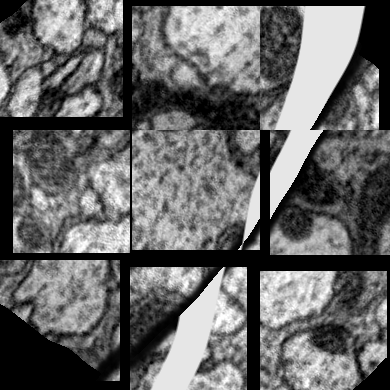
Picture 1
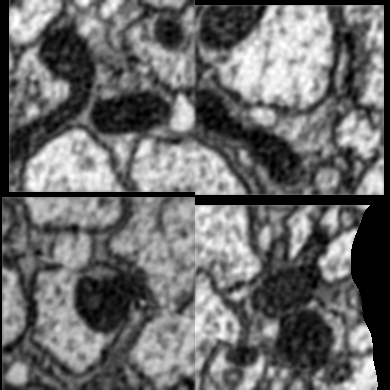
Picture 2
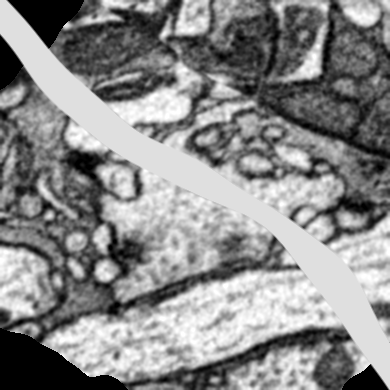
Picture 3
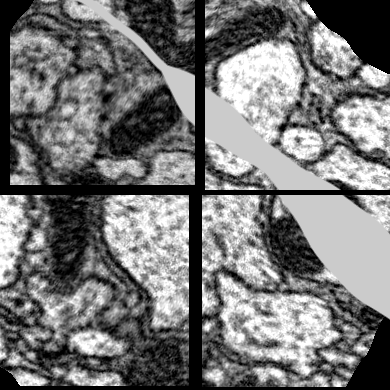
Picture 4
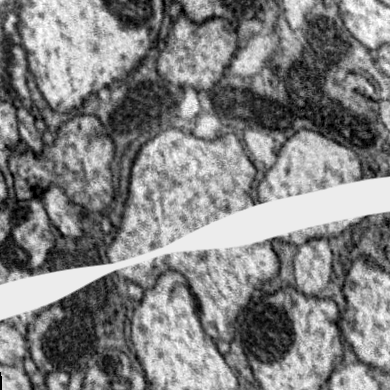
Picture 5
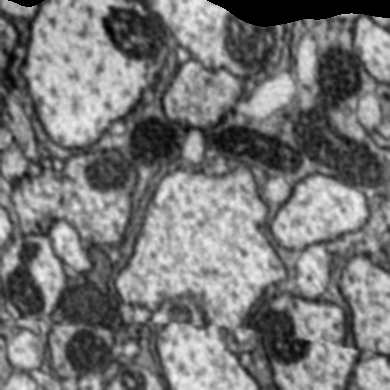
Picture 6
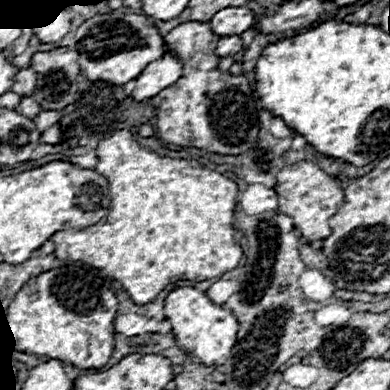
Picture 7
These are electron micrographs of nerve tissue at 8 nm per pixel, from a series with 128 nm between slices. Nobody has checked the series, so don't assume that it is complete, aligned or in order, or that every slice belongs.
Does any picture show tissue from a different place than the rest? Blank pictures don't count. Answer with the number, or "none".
3

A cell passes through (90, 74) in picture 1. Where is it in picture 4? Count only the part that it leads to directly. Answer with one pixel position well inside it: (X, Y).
(36, 336)

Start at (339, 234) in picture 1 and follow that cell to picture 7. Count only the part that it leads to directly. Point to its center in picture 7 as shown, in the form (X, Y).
(208, 332)

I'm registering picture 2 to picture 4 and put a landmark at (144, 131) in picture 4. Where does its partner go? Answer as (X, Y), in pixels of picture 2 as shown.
(135, 117)

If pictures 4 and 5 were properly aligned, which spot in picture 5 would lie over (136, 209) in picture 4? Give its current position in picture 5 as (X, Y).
(176, 159)

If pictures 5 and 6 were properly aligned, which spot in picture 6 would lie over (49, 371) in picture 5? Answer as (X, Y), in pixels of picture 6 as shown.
(69, 380)

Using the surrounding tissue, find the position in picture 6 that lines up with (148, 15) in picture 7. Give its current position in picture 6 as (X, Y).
(2, 248)

